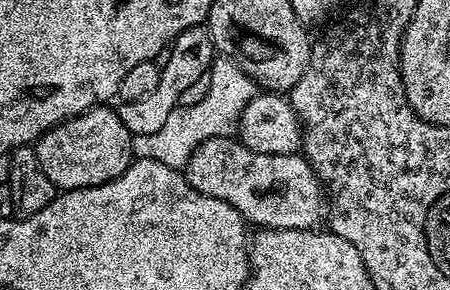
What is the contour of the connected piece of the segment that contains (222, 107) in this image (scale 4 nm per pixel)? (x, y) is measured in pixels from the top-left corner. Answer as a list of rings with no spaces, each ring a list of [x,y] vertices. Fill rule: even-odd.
[[[218,56],[209,67],[207,81],[210,81],[210,85],[198,101],[193,101],[190,105],[178,104],[171,115],[167,115],[159,131],[133,138],[134,158],[155,159],[155,163],[167,163],[167,167],[184,170],[199,143],[216,137],[233,137],[236,134],[237,120],[255,96],[254,78],[241,70],[236,61]]]

